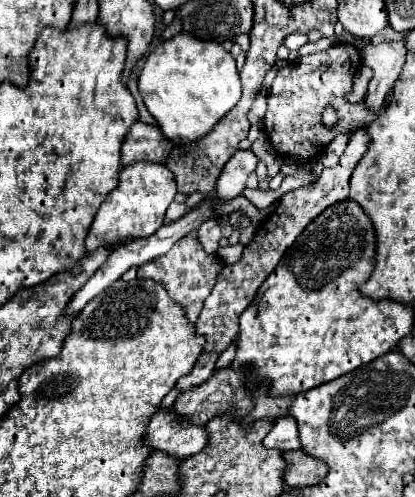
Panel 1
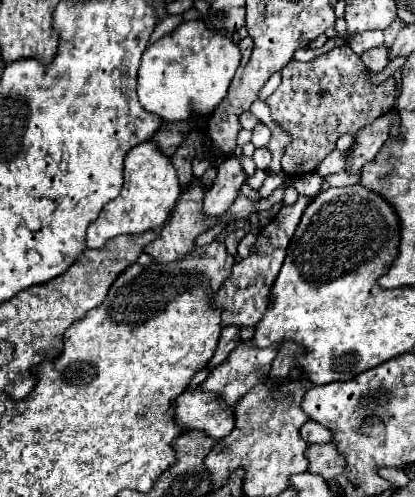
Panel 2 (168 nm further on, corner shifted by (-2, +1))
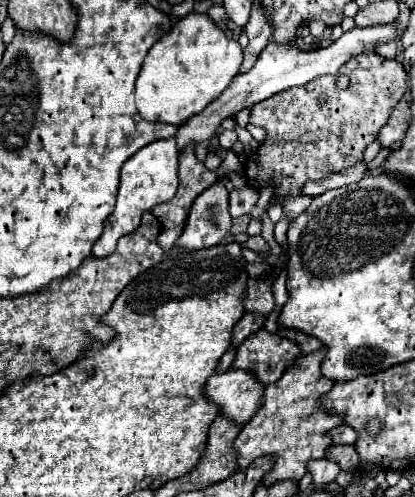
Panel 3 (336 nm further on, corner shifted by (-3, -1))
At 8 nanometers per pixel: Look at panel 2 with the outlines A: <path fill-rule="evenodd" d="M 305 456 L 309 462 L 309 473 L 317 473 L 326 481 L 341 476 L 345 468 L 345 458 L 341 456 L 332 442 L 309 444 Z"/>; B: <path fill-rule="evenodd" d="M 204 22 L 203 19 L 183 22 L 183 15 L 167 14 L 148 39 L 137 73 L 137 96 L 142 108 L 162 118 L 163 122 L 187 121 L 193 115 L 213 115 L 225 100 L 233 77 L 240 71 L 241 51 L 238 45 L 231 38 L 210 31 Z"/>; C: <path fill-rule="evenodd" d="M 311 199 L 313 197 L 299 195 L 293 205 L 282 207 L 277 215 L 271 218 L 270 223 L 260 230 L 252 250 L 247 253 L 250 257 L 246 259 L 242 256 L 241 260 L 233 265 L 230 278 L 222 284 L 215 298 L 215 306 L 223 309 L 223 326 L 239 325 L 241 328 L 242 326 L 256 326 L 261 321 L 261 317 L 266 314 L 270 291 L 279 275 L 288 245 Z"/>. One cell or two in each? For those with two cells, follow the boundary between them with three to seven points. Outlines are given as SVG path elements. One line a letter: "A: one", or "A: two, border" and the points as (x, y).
A: one
B: two, border (182, 23), (158, 38), (147, 48)
C: one

